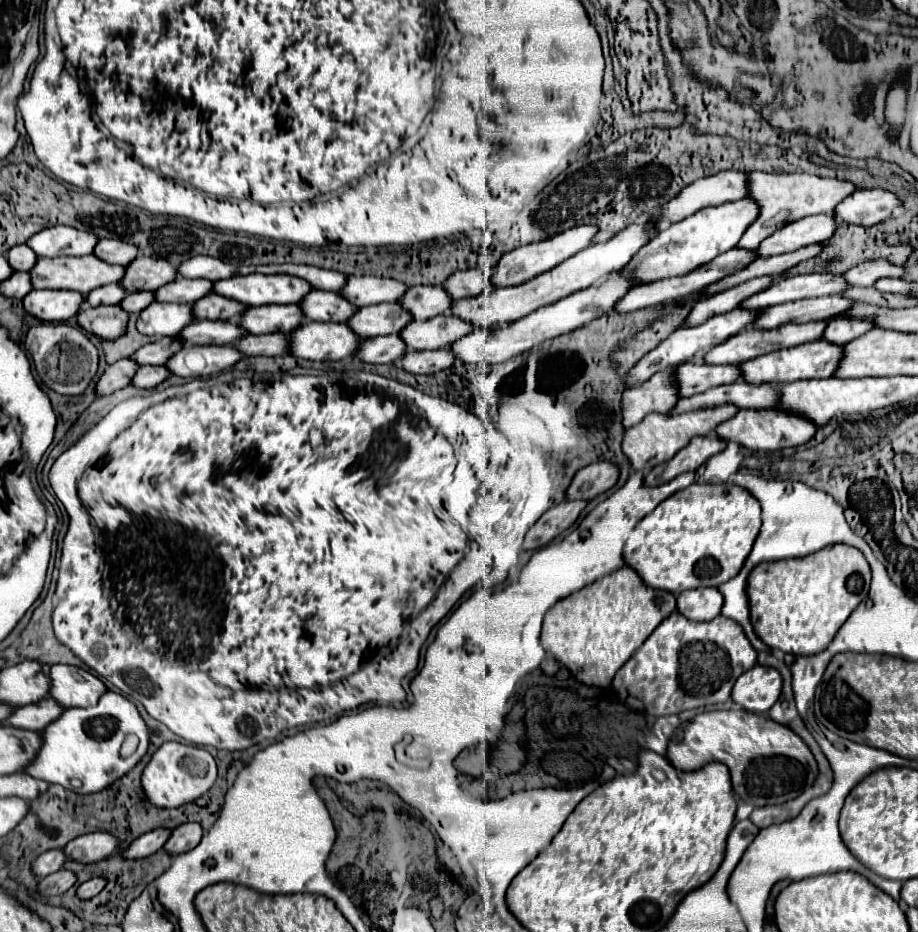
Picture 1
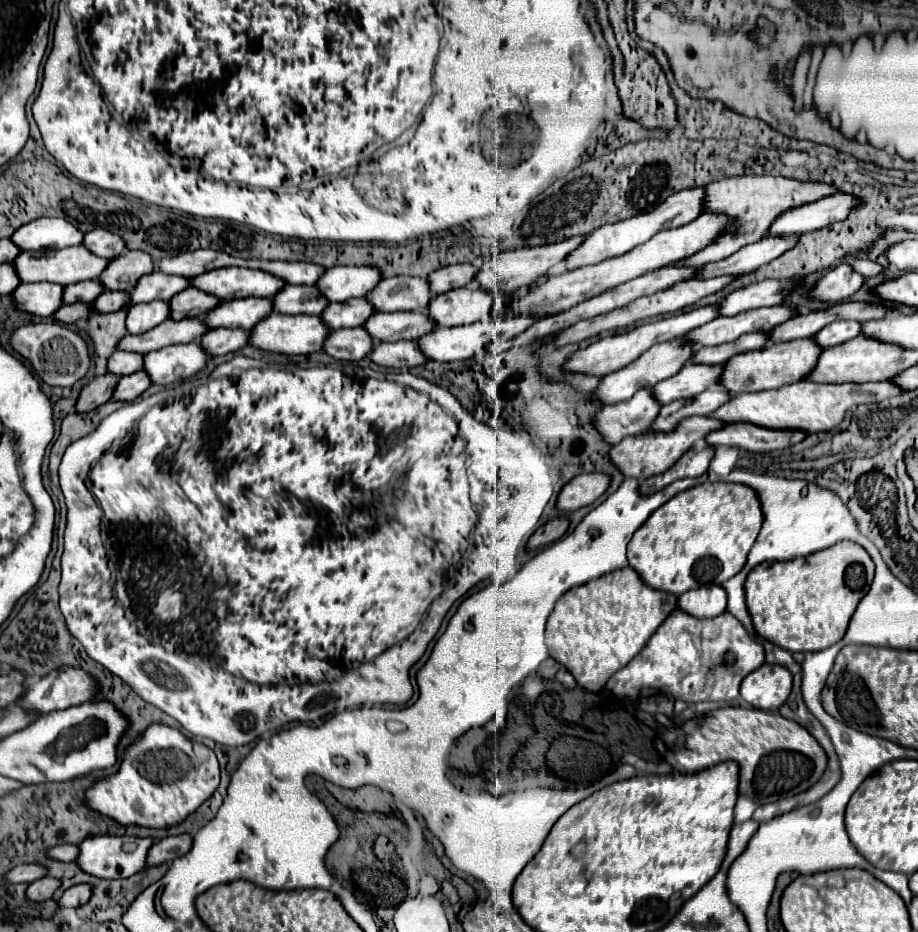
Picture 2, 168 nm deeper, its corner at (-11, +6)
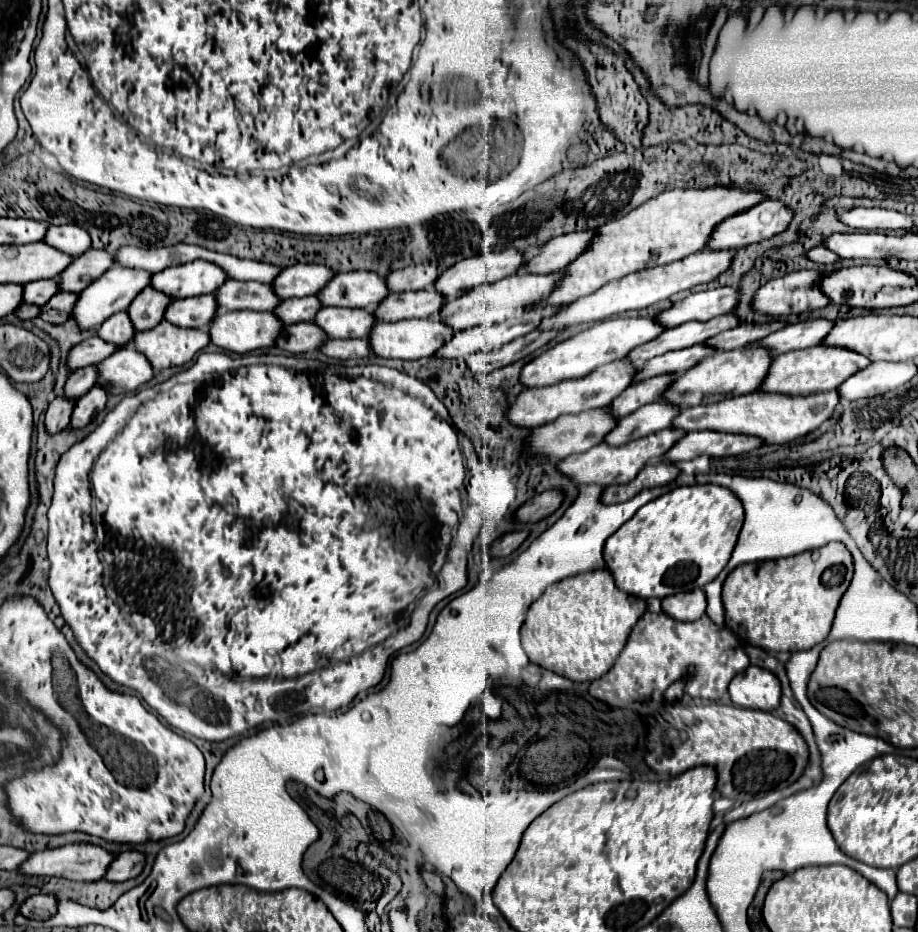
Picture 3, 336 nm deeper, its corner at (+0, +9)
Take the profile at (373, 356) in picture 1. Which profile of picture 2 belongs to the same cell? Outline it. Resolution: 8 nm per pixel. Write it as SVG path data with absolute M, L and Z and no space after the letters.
M362 327L354 329L336 329L324 343L324 351L336 359L346 361L360 361L368 357L368 351L376 347L376 339L368 335Z

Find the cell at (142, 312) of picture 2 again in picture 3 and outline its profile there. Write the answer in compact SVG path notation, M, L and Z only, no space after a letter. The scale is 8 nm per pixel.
M117 312L113 314L109 320L105 320L105 324L101 324L101 328L97 330L97 336L109 344L115 344L117 348L125 348L131 338L133 338L135 330L133 324L127 316L127 312Z

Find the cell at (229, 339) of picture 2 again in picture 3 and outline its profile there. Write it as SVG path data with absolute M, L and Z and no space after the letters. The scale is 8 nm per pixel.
M161 320L151 330L133 334L135 350L147 356L155 372L187 364L207 344L207 332L195 328L177 328L167 320Z

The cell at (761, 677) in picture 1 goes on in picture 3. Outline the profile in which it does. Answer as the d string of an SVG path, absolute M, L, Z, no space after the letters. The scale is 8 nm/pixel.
M749 666L731 680L729 696L735 706L771 712L779 706L781 684L773 672L759 666Z

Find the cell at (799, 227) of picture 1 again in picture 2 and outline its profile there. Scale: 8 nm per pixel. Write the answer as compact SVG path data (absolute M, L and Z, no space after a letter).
M764 237L760 239L760 243L752 243L748 247L742 247L738 253L716 261L716 263L708 263L704 265L704 269L700 271L702 279L708 277L718 277L718 275L744 275L744 273L752 273L758 267L762 267L764 263L770 263L772 259L780 257L782 253L794 249L794 245L798 243L798 237L792 239L780 239L780 237Z

